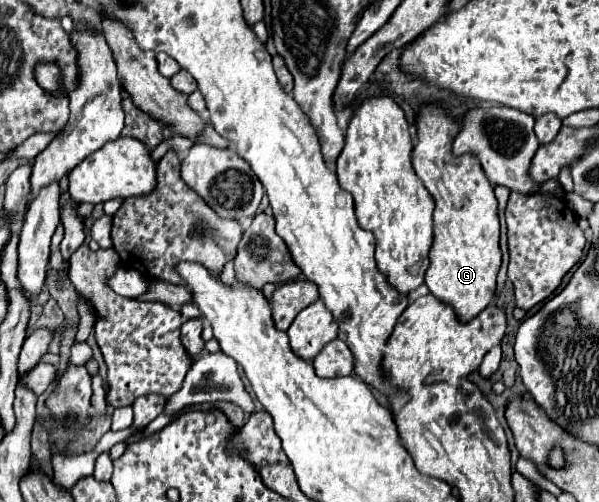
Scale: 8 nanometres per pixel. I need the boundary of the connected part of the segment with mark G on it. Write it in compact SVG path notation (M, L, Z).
M425 107L419 113L419 123L417 123L419 143L413 149L413 167L417 177L423 181L423 185L435 199L435 237L433 237L433 247L429 251L431 265L425 275L425 285L439 301L451 305L459 321L465 323L477 317L495 297L495 277L501 265L501 249L499 249L497 199L493 187L473 155L461 155L461 157L451 155L451 141L455 133L457 133L457 123L449 119L443 109Z

